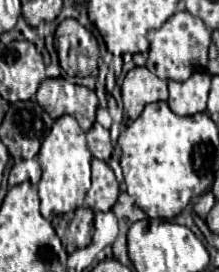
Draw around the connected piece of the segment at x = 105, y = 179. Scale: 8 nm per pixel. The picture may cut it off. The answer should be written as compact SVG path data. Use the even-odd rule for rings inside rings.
M93 159L91 171L93 171L93 179L91 179L91 189L87 191L87 197L85 197L85 205L95 213L111 211L111 207L119 197L119 183L105 161Z

